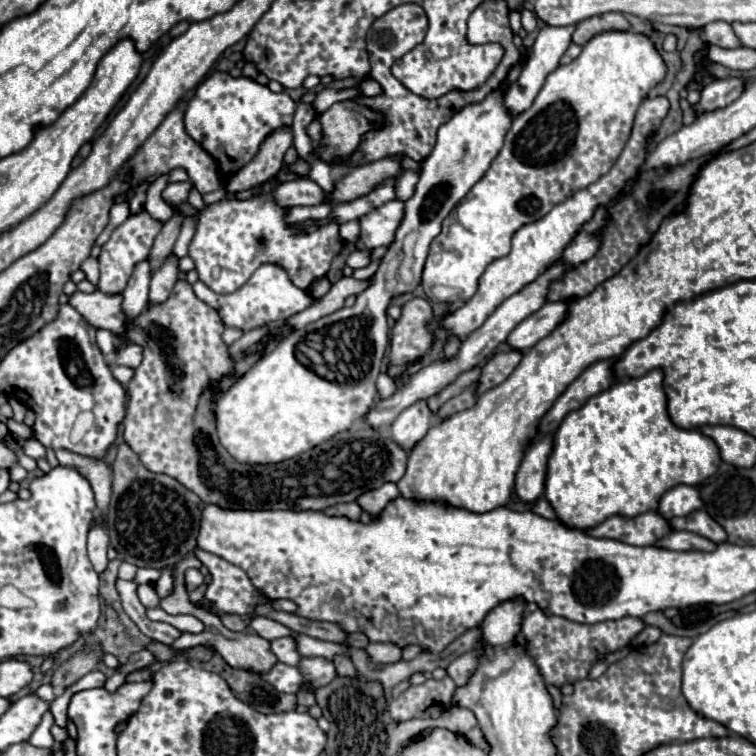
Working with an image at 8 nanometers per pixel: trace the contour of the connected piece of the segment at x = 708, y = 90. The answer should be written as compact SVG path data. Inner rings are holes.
M724 78L724 80L714 80L702 90L700 104L694 106L696 114L702 114L706 110L716 110L732 104L742 92L744 92L746 80L744 78Z

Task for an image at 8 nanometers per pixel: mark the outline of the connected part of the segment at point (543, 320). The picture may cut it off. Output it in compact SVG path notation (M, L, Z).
M546 302L540 310L530 314L522 324L518 324L510 336L508 344L518 350L528 350L532 348L538 340L546 338L558 324L566 320L568 314L568 304L566 302Z

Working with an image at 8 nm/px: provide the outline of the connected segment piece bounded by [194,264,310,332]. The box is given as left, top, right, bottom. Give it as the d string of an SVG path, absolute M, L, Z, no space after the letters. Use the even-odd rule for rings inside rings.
M262 264L252 276L250 280L236 290L234 294L216 294L212 292L206 284L202 284L200 280L194 284L194 292L200 300L204 300L206 304L210 304L222 318L224 326L228 328L242 328L244 332L262 326L270 320L278 320L278 318L290 318L298 312L302 312L304 308L308 308L310 298L304 292L304 298L284 298L284 276L272 276L272 264Z

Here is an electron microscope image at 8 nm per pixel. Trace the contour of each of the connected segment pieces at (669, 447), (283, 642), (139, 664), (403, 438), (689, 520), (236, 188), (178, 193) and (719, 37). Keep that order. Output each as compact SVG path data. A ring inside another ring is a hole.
M660 368L640 378L616 382L612 388L588 398L582 408L562 420L554 434L554 450L548 460L546 500L566 526L588 530L614 514L634 518L654 510L658 496L662 496L666 488L670 490L678 484L698 486L718 470L720 452L716 442L698 430L684 430L672 424L662 382L664 372Z
M294 636L272 640L272 652L284 664L298 664L298 642Z
M140 650L140 652L136 652L136 654L132 654L130 658L128 658L128 662L124 664L124 674L130 674L130 672L134 672L134 670L142 670L142 668L146 668L146 666L150 666L150 664L154 664L156 662L156 658L154 658L154 654L150 652L150 650Z
M422 400L422 404L412 404L410 408L406 408L406 412L398 416L398 420L394 420L394 424L390 426L390 438L396 446L410 452L430 430L430 422L432 412Z
M696 510L696 512L692 512L690 516L684 516L684 518L672 518L670 526L674 530L694 532L698 536L704 536L704 538L716 542L716 544L726 542L724 528L718 522L714 522L710 516L706 516L706 512L702 512L702 510Z
M280 128L278 132L270 134L266 138L266 142L262 144L258 156L250 164L246 164L246 168L242 168L242 172L236 172L232 176L232 180L226 186L228 194L234 196L236 192L250 190L254 186L270 180L270 176L276 176L278 170L282 168L284 154L290 146L292 146L290 128Z
M176 182L176 184L168 184L162 192L162 198L166 204L180 204L188 198L188 192L192 188L192 182Z
M710 22L699 28L701 38L722 48L740 48L740 40L728 22Z

